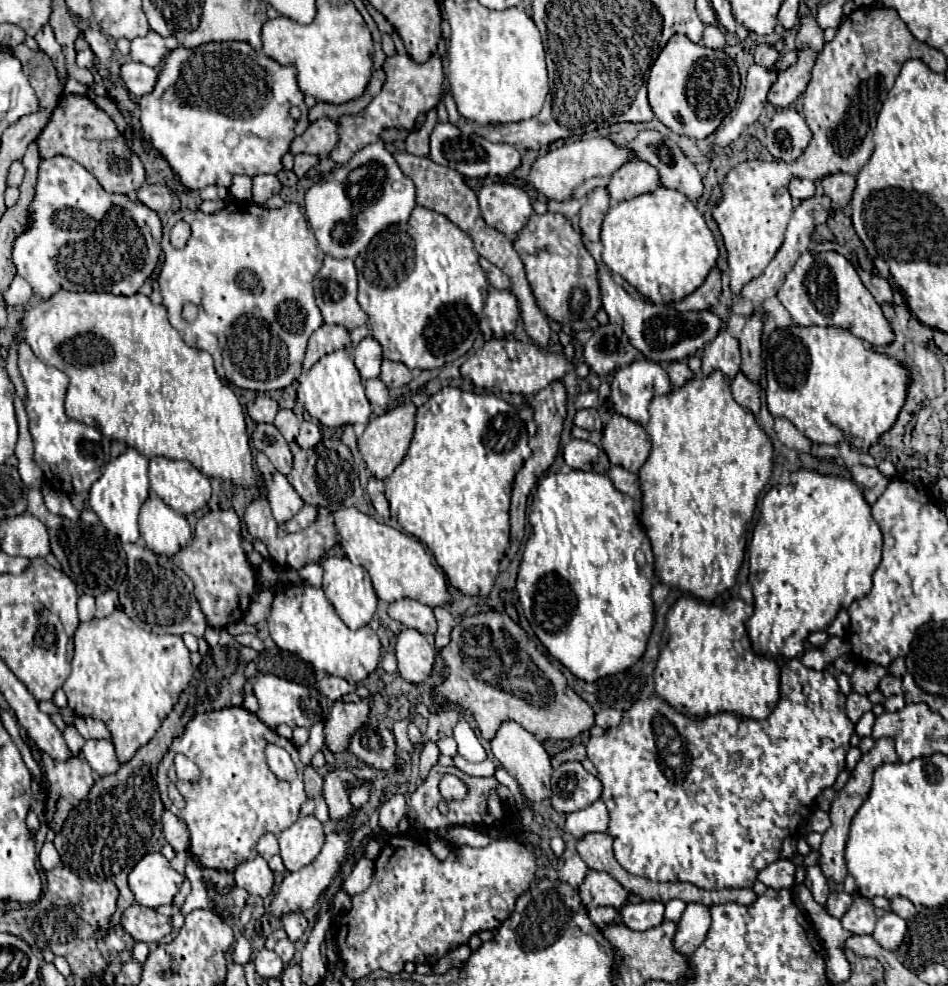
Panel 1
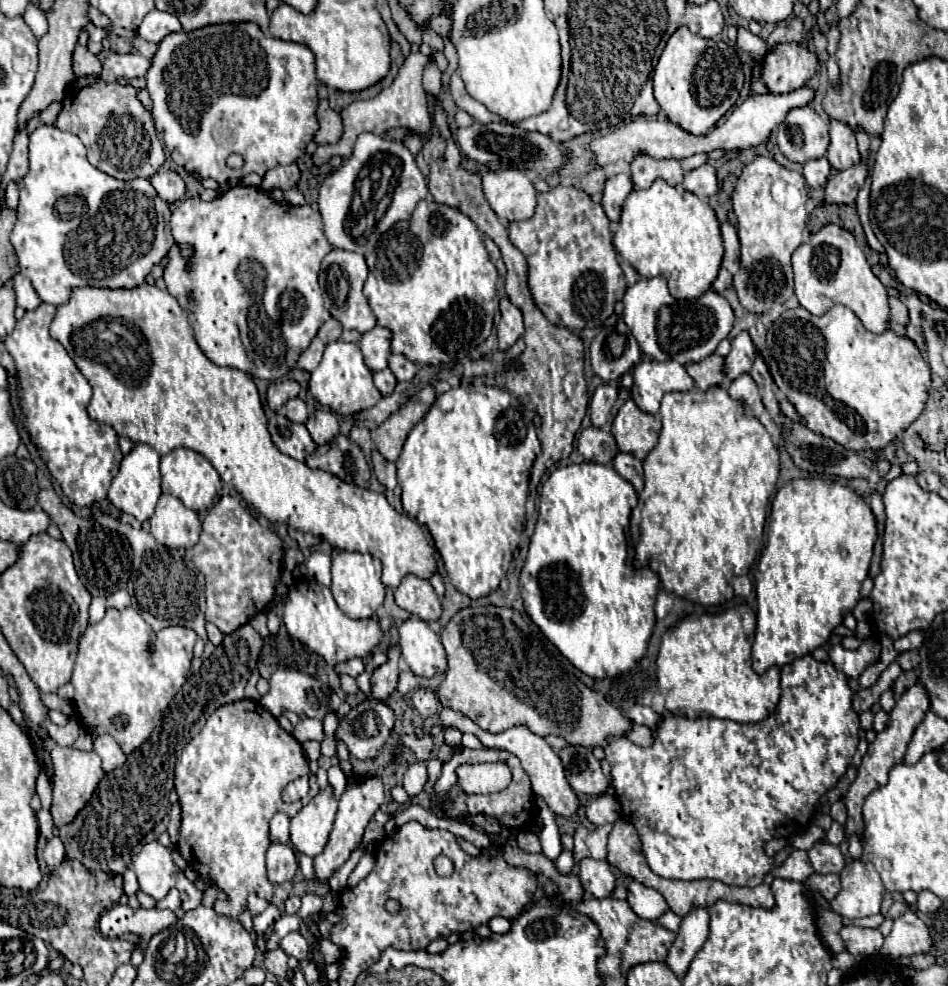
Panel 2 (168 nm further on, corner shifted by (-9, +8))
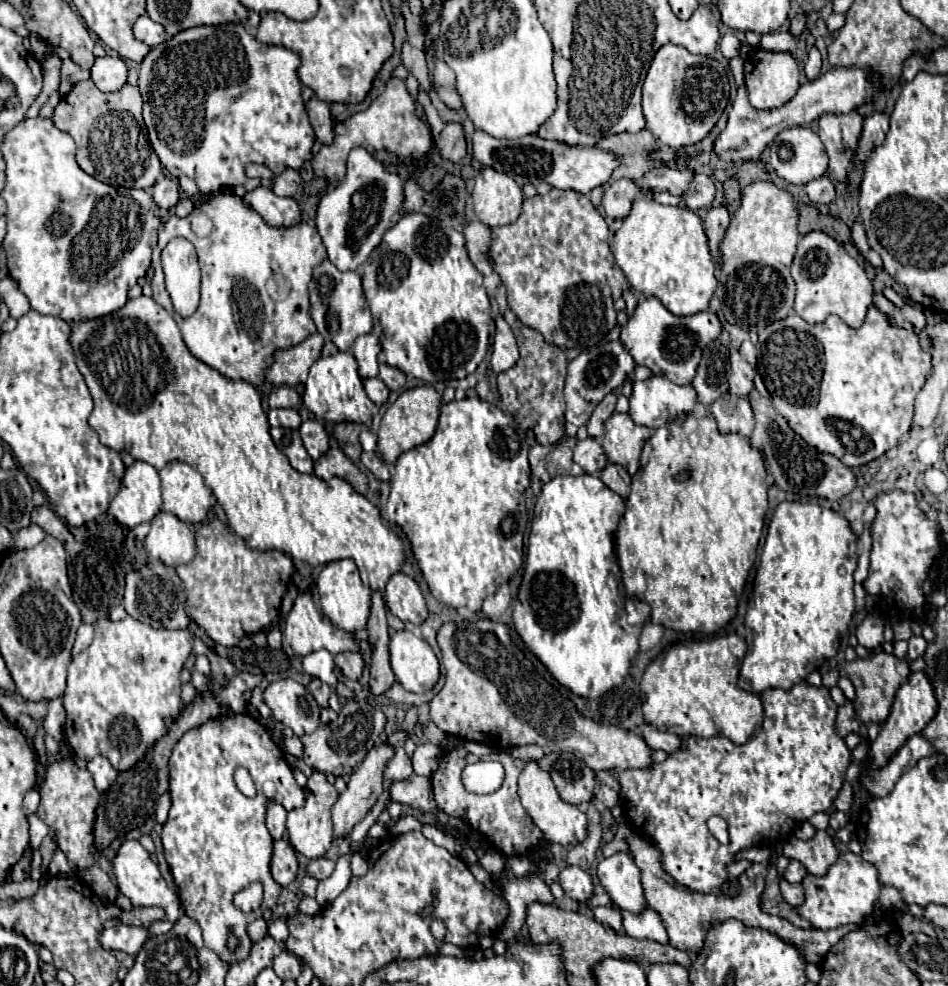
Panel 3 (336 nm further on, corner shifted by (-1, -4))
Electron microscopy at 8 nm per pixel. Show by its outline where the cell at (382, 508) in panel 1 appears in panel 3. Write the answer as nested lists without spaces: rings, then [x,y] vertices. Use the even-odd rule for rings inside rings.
[[[362,452],[362,464],[378,478],[378,480],[390,480],[390,472],[384,464],[384,460],[376,452]]]

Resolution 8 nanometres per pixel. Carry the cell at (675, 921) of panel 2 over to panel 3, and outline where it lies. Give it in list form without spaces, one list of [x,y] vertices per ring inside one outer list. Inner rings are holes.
[[[644,906],[638,914],[632,914],[628,910],[620,910],[620,914],[622,914],[624,930],[628,936],[632,936],[636,940],[654,940],[654,942],[668,944],[666,926],[664,926],[660,914],[656,910],[652,910],[650,906]]]

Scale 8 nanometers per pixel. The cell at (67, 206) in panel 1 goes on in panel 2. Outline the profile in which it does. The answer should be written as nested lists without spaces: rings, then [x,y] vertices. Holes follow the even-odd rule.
[[[42,126],[38,128],[32,136],[30,136],[30,170],[24,178],[16,180],[18,190],[20,190],[20,204],[18,204],[18,220],[14,224],[12,230],[12,246],[18,254],[18,262],[20,262],[20,274],[26,276],[34,290],[38,292],[38,296],[42,298],[42,302],[46,304],[54,304],[60,306],[64,302],[68,302],[70,298],[70,290],[76,286],[94,286],[94,288],[136,288],[140,284],[144,284],[144,278],[150,274],[152,266],[160,264],[160,260],[166,256],[166,252],[172,246],[172,234],[168,228],[168,218],[170,218],[170,208],[164,200],[160,200],[160,196],[156,194],[156,190],[152,188],[150,180],[144,178],[136,178],[136,180],[116,180],[104,172],[100,172],[98,168],[94,168],[88,158],[86,158],[86,148],[80,142],[80,138],[76,138],[76,134],[68,134],[62,130],[56,130],[56,126]]]

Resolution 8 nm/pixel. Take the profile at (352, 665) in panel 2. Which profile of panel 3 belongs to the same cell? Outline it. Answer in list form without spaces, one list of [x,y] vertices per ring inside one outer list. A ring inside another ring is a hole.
[[[340,652],[336,656],[336,666],[352,680],[358,680],[364,670],[364,660],[360,652]]]

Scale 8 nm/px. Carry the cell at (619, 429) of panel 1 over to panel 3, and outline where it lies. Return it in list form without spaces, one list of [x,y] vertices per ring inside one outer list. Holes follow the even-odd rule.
[[[614,412],[604,422],[602,448],[608,456],[608,462],[622,466],[632,476],[640,466],[640,454],[650,436],[652,428],[634,424],[630,414]]]

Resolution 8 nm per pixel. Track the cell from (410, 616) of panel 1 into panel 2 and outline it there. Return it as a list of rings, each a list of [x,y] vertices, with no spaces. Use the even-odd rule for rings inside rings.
[[[412,574],[400,582],[400,586],[394,590],[394,598],[400,608],[408,610],[410,614],[420,616],[426,622],[438,620],[442,614],[442,604],[432,584]]]

